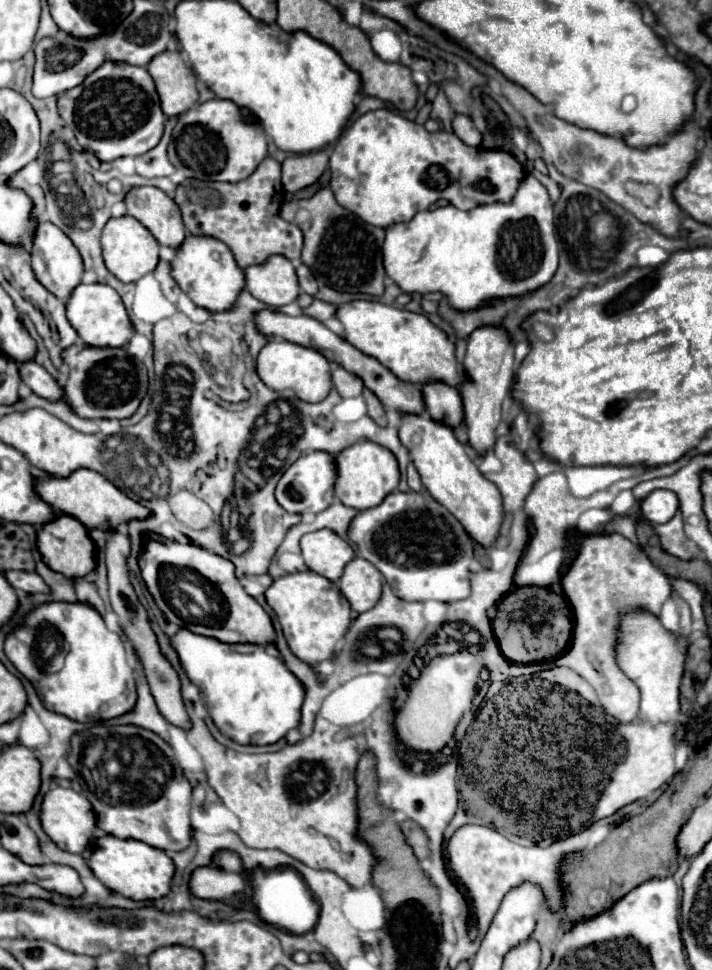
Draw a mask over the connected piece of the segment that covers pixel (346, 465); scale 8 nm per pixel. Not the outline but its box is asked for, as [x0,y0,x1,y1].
[334,441,400,511]

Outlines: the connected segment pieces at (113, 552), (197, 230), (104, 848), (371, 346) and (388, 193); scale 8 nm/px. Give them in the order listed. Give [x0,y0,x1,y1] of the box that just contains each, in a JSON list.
[[104,529,190,729],[174,157,304,269],[88,835,174,901],[336,301,458,383],[330,109,526,229]]

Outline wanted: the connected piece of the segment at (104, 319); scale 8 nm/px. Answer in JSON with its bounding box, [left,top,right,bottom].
[66,283,134,347]

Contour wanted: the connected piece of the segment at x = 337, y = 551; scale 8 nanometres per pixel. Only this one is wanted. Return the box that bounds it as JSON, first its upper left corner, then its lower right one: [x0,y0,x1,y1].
[300,529,354,583]

